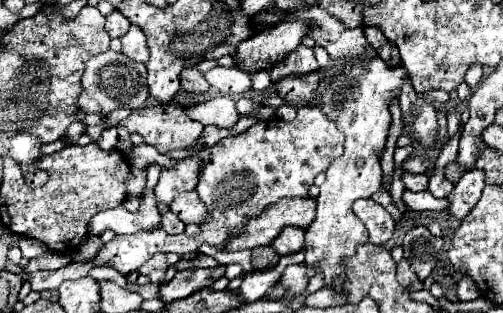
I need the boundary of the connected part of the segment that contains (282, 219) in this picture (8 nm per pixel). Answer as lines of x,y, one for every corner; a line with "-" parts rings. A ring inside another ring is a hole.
290,197
278,201
260,217
254,217
246,227
244,233
232,237
224,251
238,251
238,249
254,249
258,245
270,245
274,237
288,225
296,225
308,229
310,223
316,219
316,199
314,197

